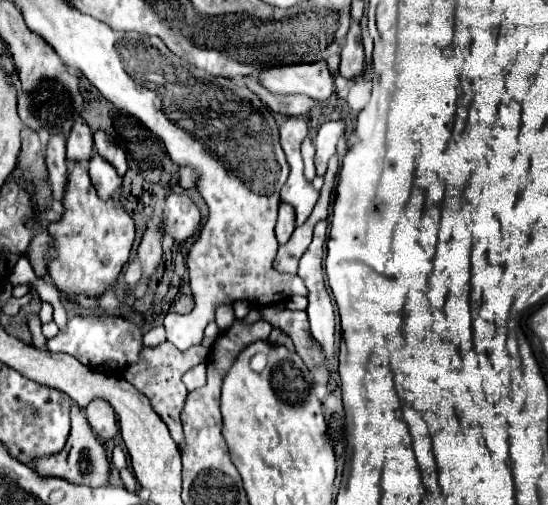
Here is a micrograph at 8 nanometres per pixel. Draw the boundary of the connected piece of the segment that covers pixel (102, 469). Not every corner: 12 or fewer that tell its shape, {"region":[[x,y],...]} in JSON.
{"region":[[70,407],[66,447],[30,465],[40,477],[100,487],[108,477],[102,443],[81,408]]}

